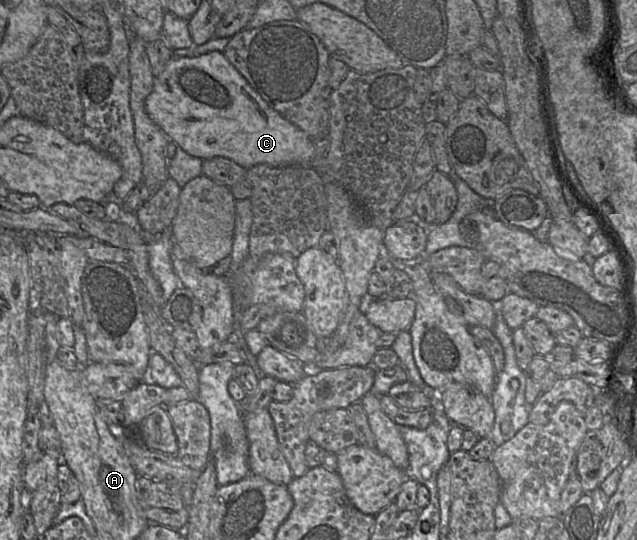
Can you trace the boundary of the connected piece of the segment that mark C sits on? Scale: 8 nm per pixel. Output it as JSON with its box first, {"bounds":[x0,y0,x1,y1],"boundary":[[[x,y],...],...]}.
{"bounds":[145,51,315,169],"boundary":[[[214,51],[197,57],[173,58],[164,70],[155,76],[153,89],[145,101],[145,109],[171,142],[203,161],[224,157],[249,169],[256,164],[272,167],[289,164],[309,165],[315,154],[312,138],[272,109],[228,61],[223,52]]]}

